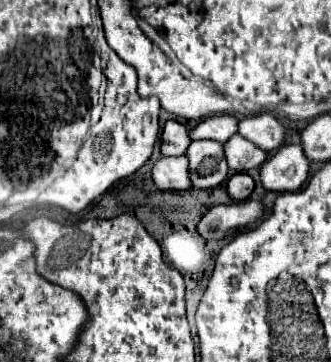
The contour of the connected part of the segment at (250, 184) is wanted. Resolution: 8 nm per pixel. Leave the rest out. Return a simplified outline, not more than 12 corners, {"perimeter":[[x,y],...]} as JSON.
{"perimeter":[[234,173],[226,191],[234,201],[244,201],[254,189],[246,173]]}

